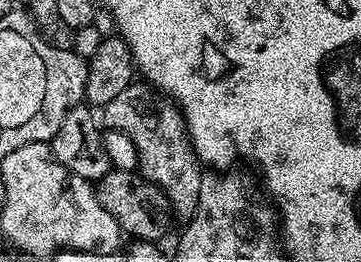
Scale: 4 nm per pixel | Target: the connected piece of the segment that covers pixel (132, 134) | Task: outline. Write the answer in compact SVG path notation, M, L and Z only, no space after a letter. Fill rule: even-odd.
M134 83L103 106L103 113L108 128L123 131L123 135L135 143L141 176L165 193L172 204L172 216L181 223L188 223L199 203L203 166L193 149L193 142L189 140L185 117L177 102L148 84Z

